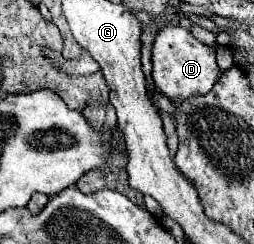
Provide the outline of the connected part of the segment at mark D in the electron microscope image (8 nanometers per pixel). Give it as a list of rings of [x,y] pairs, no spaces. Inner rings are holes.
[[[180,25],[166,26],[155,36],[151,60],[153,60],[155,86],[175,102],[207,94],[213,88],[213,84],[221,78],[219,66],[215,62],[215,50],[211,46],[201,44],[191,34],[191,30]]]

